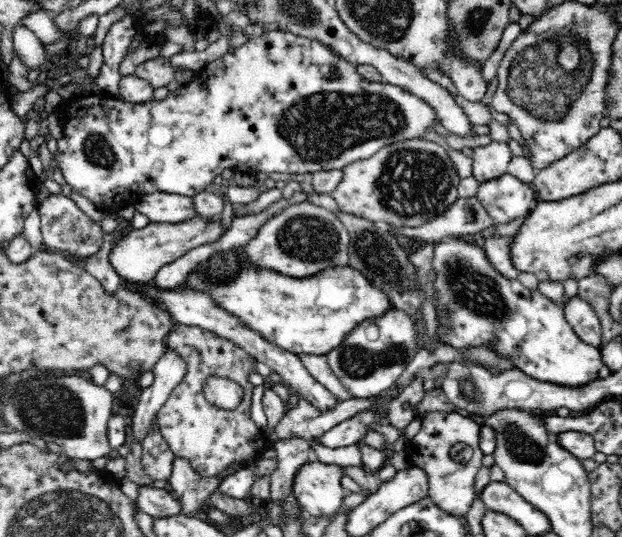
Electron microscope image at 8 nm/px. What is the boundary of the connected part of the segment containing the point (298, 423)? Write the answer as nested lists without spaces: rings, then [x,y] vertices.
[[[300,397],[296,407],[287,410],[287,412],[279,420],[279,424],[267,434],[268,446],[274,446],[274,444],[279,439],[284,439],[287,437],[301,437],[305,440],[312,439],[315,437],[318,439],[320,436],[323,436],[325,432],[331,430],[337,423],[347,420],[349,417],[352,417],[355,413],[361,411],[377,411],[379,419],[381,419],[381,424],[384,420],[387,419],[387,412],[389,410],[390,402],[393,400],[393,397],[389,398],[374,398],[369,400],[367,398],[350,398],[348,400],[339,401],[336,405],[333,405],[330,409],[326,411],[321,411],[317,409],[316,406],[313,406],[309,401],[305,400],[303,397]]]

